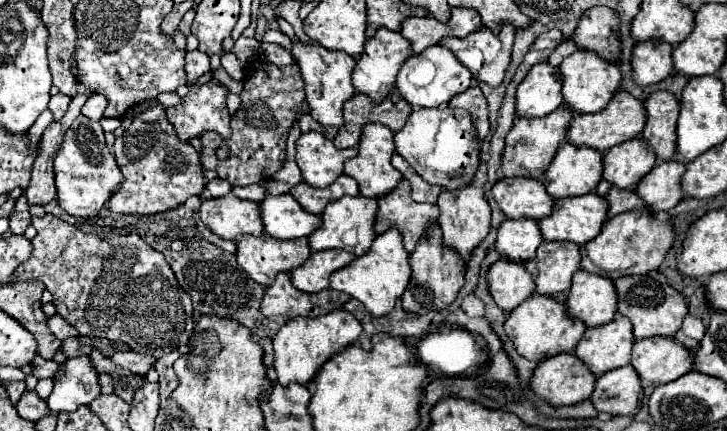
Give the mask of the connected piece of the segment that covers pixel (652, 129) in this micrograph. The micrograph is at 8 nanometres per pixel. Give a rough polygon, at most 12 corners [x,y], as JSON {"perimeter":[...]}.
{"perimeter":[[657,90],[643,104],[641,138],[671,160],[679,102]]}

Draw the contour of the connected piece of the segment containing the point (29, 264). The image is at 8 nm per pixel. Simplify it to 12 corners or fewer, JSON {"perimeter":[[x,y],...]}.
{"perimeter":[[51,214],[13,280],[79,336],[153,358],[187,346],[191,298],[139,234]]}

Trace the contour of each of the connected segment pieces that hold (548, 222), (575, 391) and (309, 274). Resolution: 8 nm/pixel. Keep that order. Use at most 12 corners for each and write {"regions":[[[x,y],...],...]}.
{"regions":[[[605,198],[555,200],[539,220],[545,242],[583,246],[599,234]],[[573,354],[537,364],[531,390],[551,406],[589,398],[595,376]],[[333,248],[311,252],[291,270],[291,282],[303,292],[329,288],[329,276],[355,254]]]}

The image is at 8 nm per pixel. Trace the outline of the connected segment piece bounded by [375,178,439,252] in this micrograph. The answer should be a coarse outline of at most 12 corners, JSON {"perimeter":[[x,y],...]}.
{"perimeter":[[409,182],[377,198],[375,232],[397,228],[411,252],[437,220],[435,204],[417,204]]}

